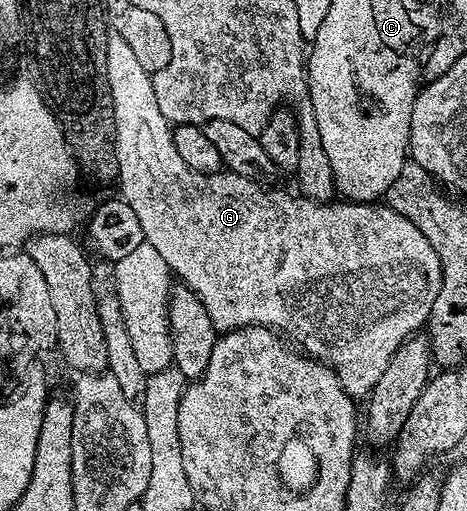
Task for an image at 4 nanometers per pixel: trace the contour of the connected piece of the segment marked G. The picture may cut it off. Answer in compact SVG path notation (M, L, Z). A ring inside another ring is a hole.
M110 34L106 37L106 73L108 86L114 103L114 117L116 118L116 154L118 155L118 178L116 187L119 188L121 199L136 210L136 218L140 218L140 230L145 243L156 246L160 258L172 270L180 268L186 276L187 285L194 289L198 297L205 302L208 314L212 318L215 329L233 330L235 328L249 328L251 326L278 326L281 320L291 320L294 324L307 324L314 332L319 332L326 340L331 340L336 347L342 348L343 370L345 381L351 389L356 388L363 394L374 391L376 382L380 382L380 374L388 366L388 362L398 352L399 346L411 336L421 333L427 327L432 306L436 306L436 298L442 289L442 263L431 246L428 238L424 238L421 227L399 212L383 210L378 212L379 205L371 202L359 204L357 202L323 202L311 200L308 196L290 192L277 192L274 188L265 188L249 175L229 170L215 170L213 172L197 172L184 162L180 150L174 145L174 134L169 120L160 114L158 99L154 96L154 81L151 73L136 62L136 54L128 42L124 42L121 34Z

